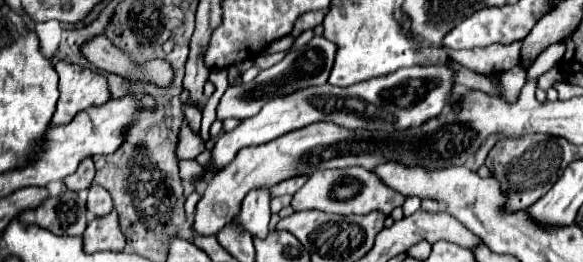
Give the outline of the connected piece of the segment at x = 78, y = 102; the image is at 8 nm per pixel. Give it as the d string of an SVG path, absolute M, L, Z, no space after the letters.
M57 61L55 71L59 73L61 95L51 127L67 125L75 117L75 113L85 111L89 107L99 107L109 99L107 79L103 75L65 61Z

